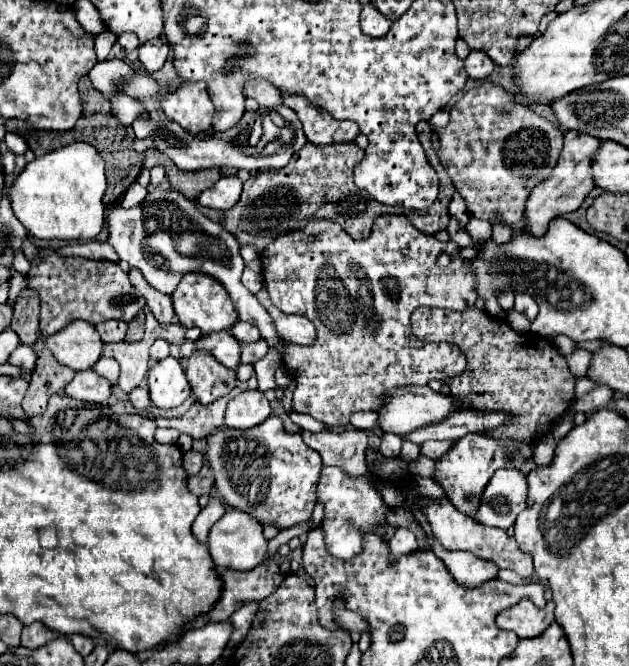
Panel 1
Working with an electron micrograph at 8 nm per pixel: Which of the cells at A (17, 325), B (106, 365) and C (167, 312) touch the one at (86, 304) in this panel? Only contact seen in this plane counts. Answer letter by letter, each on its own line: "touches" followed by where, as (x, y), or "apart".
A: touches (39, 307)
B: apart
C: touches (137, 289)

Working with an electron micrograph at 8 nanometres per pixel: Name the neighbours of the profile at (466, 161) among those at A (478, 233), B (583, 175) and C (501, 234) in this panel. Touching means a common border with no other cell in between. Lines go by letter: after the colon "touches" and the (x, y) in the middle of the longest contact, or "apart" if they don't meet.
A: touches (481, 219)
B: touches (546, 177)
C: touches (501, 223)

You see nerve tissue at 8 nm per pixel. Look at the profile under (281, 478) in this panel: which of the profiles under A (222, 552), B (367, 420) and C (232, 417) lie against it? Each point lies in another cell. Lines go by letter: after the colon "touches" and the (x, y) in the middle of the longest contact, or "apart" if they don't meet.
A: touches (247, 513)
B: apart
C: touches (256, 425)

